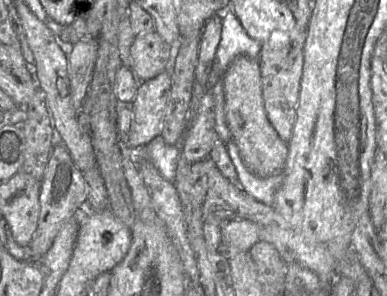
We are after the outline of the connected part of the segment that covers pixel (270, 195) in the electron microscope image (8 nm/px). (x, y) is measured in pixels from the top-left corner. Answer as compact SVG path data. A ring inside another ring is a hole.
M229 141L226 146L229 158L235 168L241 188L257 201L271 205L278 189L281 187L284 172L261 178L251 174L244 166L237 146Z

